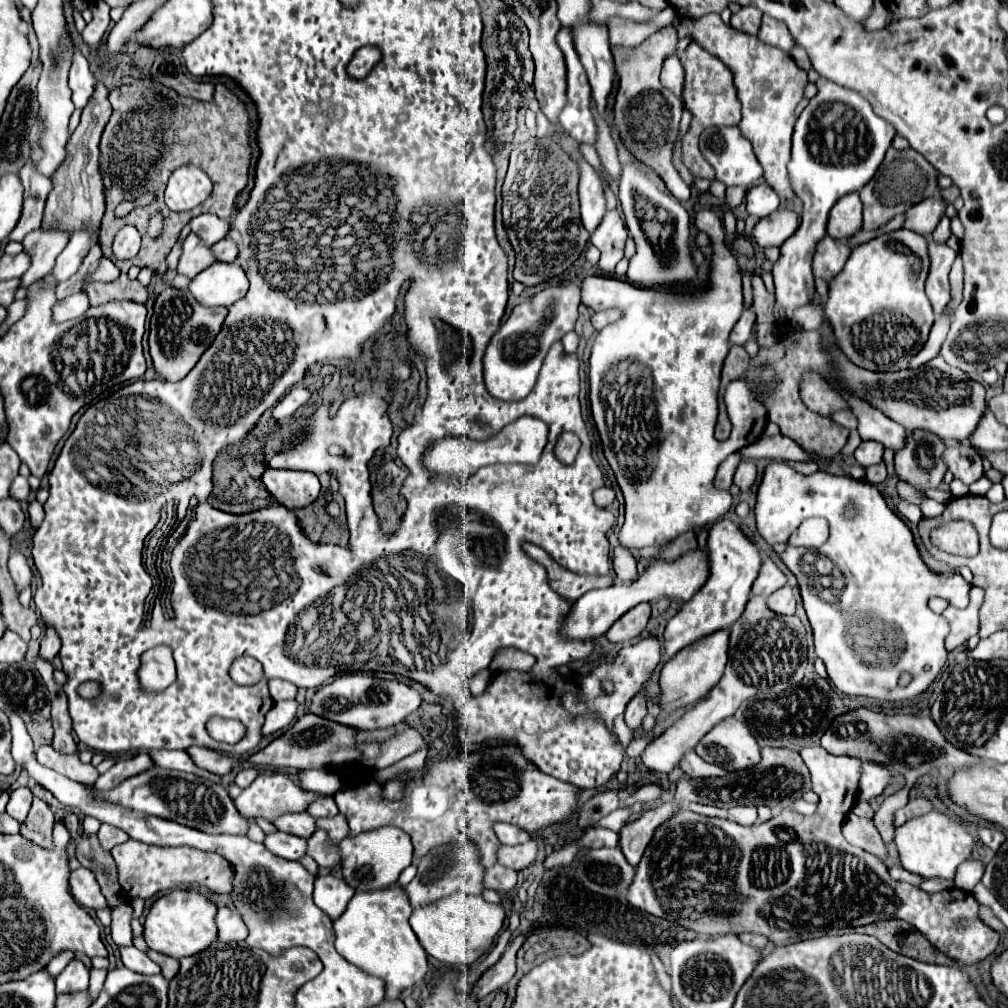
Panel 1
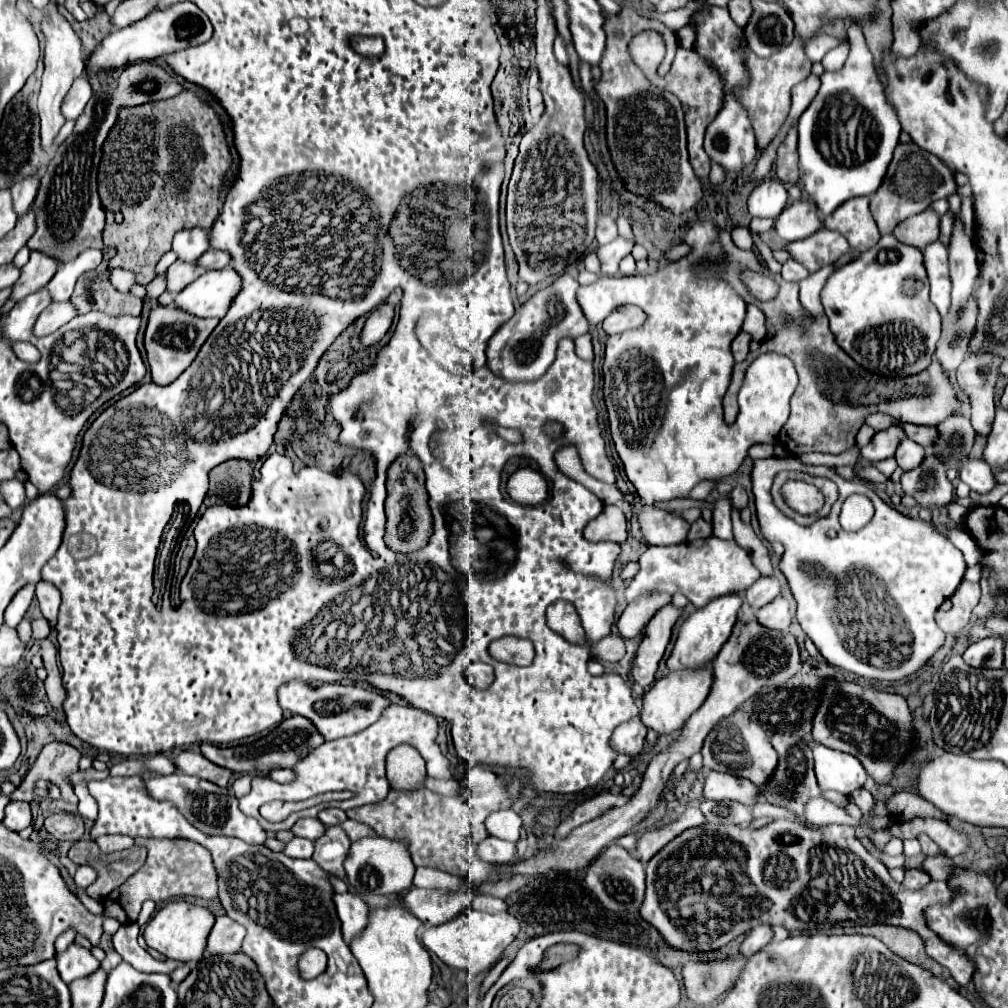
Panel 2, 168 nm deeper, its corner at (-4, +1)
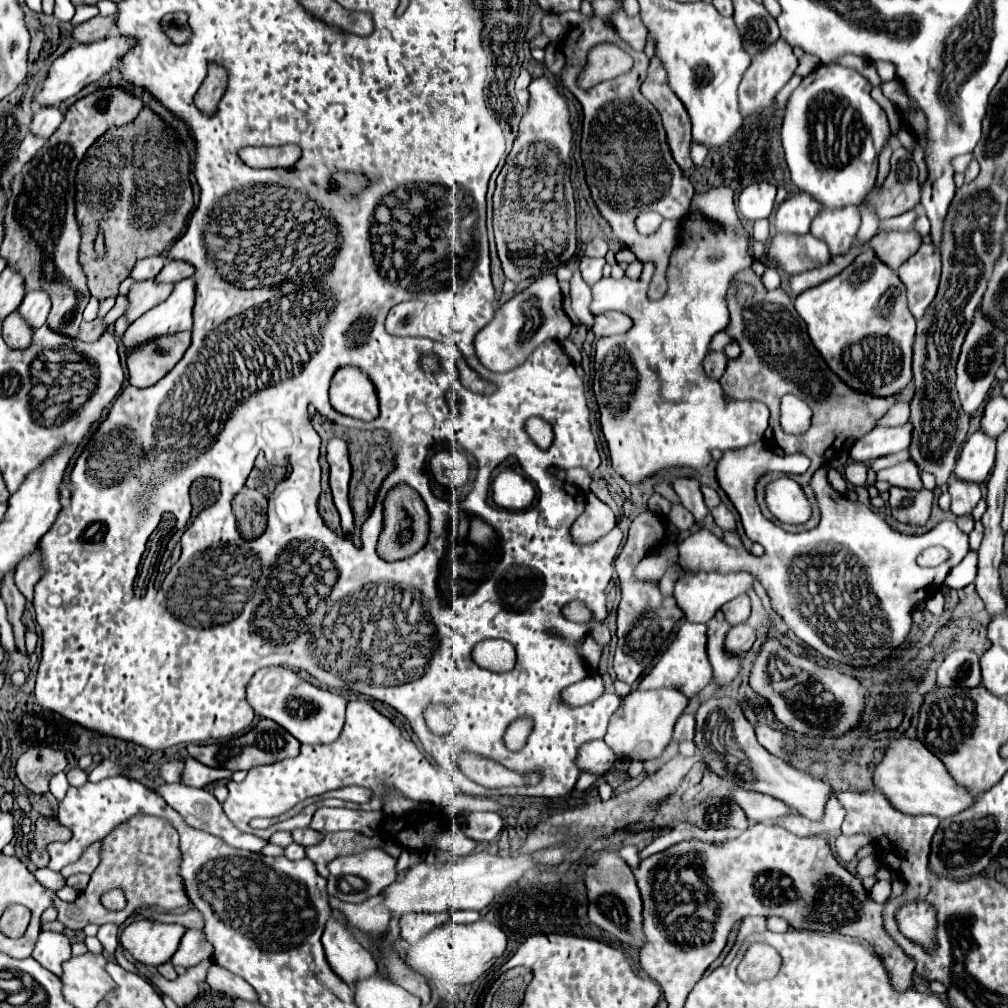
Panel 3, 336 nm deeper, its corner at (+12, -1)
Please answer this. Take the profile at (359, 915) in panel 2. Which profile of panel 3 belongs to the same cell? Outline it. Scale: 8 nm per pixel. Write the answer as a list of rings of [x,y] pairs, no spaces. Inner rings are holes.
[[[330,916],[330,920],[326,922],[322,944],[326,960],[346,984],[372,976],[378,970],[374,956],[356,942],[348,926],[336,916]]]

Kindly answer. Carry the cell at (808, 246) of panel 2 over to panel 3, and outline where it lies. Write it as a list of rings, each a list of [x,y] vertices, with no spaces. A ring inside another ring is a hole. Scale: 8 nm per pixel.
[[[776,234],[770,242],[768,258],[786,274],[800,274],[818,268],[830,260],[830,250],[826,242],[814,238],[812,234]]]

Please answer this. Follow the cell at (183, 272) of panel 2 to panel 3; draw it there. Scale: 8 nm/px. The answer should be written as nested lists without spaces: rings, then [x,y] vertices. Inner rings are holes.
[[[148,278],[148,280],[140,280],[140,282],[132,284],[130,294],[128,294],[130,308],[126,310],[124,316],[130,322],[134,322],[138,316],[148,312],[156,304],[160,304],[164,298],[168,298],[172,288],[174,288],[174,284],[156,284],[156,278]]]

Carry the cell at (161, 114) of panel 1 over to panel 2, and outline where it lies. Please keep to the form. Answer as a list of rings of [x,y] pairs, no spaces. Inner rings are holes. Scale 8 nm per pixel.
[[[184,90],[180,92],[178,96],[174,98],[168,98],[168,100],[160,100],[160,102],[150,102],[150,104],[144,104],[144,106],[134,106],[134,108],[124,108],[120,110],[120,116],[118,116],[118,124],[110,130],[110,136],[106,138],[104,142],[104,154],[102,154],[102,160],[100,160],[100,168],[98,168],[98,192],[100,192],[100,200],[102,200],[102,206],[104,206],[104,212],[106,212],[106,228],[104,228],[104,246],[106,248],[114,248],[116,250],[116,256],[110,258],[108,262],[108,268],[124,268],[124,270],[130,270],[134,272],[136,276],[136,284],[142,284],[146,286],[148,282],[154,280],[156,276],[156,270],[154,266],[158,264],[158,260],[170,250],[172,246],[172,238],[178,230],[190,230],[190,228],[210,228],[212,222],[216,220],[216,214],[220,212],[220,202],[218,202],[218,190],[220,190],[220,184],[222,184],[222,178],[224,174],[228,172],[232,164],[232,156],[230,156],[230,150],[226,146],[226,138],[224,138],[224,130],[222,130],[222,124],[220,124],[220,118],[214,114],[214,110],[200,102],[196,94]],[[120,210],[124,214],[124,222],[122,224],[116,224],[114,222],[114,212]]]

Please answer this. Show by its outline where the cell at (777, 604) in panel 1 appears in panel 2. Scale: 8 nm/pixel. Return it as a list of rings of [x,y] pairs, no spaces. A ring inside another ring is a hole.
[[[778,596],[774,602],[770,602],[768,606],[760,608],[756,612],[756,618],[758,618],[760,626],[764,626],[768,630],[782,630],[782,632],[786,632],[788,626],[790,626],[788,602]]]

